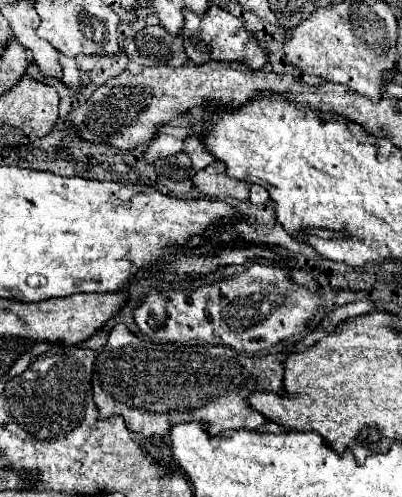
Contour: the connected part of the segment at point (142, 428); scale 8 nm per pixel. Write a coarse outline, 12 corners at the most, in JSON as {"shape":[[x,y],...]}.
{"shape":[[113,327],[93,365],[99,419],[141,437],[199,421],[257,429],[253,387],[283,353],[151,343]]}

